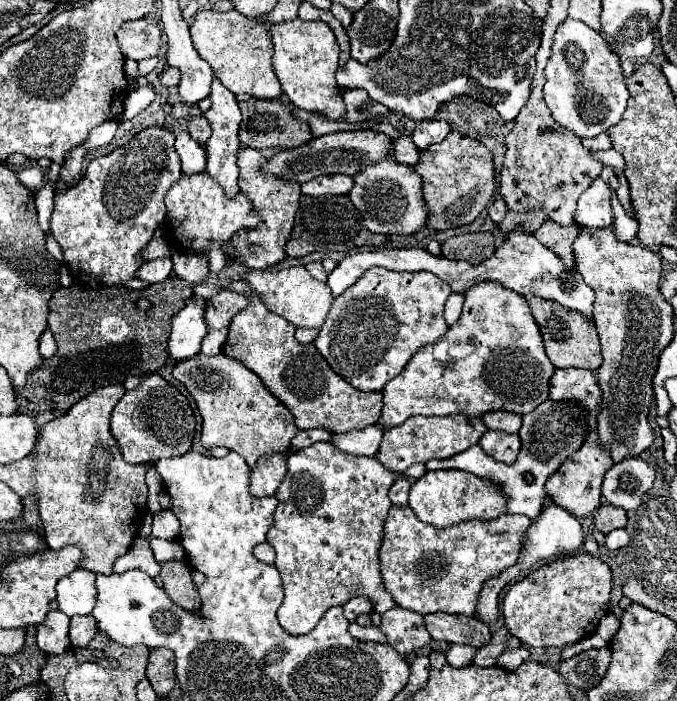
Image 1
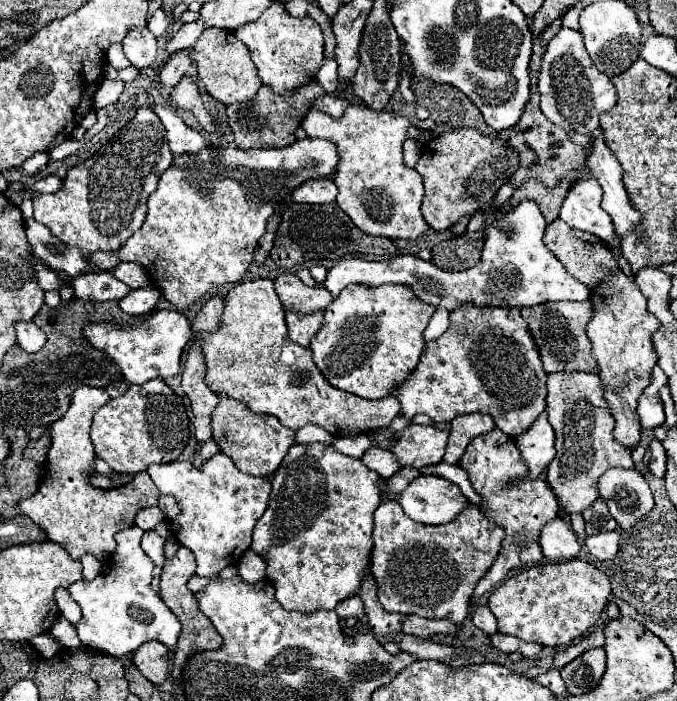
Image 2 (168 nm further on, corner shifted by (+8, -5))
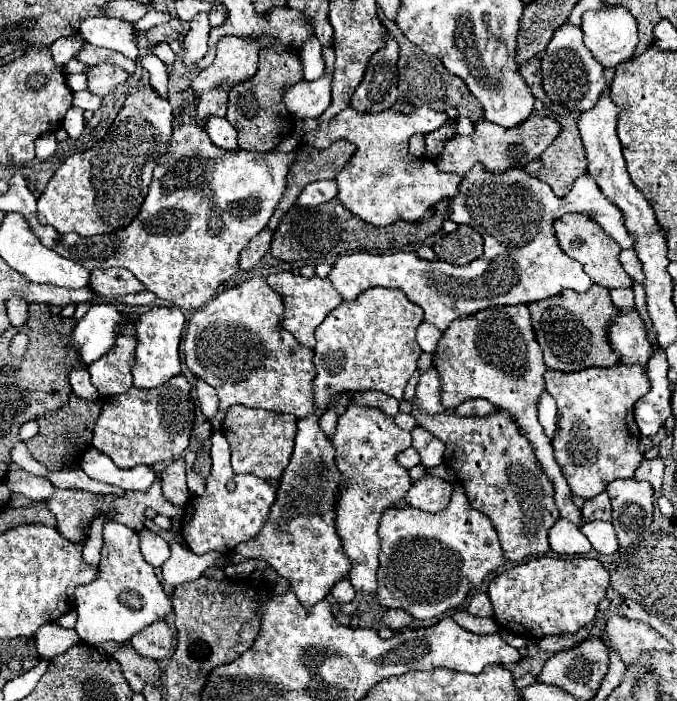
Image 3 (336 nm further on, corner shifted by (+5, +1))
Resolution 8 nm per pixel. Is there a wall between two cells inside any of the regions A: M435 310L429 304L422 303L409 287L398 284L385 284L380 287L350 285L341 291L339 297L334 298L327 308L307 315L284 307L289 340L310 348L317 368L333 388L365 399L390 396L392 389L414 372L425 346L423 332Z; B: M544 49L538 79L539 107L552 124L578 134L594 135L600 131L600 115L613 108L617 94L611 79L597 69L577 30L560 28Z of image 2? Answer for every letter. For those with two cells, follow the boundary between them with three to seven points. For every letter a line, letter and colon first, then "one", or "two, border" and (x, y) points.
A: two, border (324, 310), (320, 328), (312, 336), (308, 346)
B: one

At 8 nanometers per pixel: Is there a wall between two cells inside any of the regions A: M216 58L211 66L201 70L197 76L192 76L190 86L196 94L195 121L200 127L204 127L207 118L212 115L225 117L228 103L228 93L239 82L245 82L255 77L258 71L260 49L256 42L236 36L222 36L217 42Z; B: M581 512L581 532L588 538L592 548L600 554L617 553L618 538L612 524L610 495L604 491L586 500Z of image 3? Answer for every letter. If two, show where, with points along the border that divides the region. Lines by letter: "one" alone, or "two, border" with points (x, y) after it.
A: one
B: two, border (611, 521), (593, 520), (583, 523)

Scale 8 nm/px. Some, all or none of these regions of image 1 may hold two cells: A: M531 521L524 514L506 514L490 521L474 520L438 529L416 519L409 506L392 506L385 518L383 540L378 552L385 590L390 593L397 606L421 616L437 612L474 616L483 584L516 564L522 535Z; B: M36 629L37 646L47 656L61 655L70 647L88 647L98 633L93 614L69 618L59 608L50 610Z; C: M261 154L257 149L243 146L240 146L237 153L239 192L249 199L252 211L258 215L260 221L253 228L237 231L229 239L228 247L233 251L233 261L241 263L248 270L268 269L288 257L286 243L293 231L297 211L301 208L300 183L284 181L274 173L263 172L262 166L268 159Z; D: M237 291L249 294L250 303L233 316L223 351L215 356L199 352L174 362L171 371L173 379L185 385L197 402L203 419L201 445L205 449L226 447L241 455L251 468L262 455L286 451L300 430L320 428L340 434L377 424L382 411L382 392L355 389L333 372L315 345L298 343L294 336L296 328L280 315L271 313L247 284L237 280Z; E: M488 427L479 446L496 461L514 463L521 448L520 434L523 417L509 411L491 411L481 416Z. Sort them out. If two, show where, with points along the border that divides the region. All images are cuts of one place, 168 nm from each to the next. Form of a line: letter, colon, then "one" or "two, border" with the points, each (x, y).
A: one
B: two, border (70, 618), (68, 639), (72, 646)
C: one
D: two, border (222, 352), (250, 368), (292, 414), (295, 425), (300, 429)
E: two, border (488, 430), (495, 429), (518, 434)

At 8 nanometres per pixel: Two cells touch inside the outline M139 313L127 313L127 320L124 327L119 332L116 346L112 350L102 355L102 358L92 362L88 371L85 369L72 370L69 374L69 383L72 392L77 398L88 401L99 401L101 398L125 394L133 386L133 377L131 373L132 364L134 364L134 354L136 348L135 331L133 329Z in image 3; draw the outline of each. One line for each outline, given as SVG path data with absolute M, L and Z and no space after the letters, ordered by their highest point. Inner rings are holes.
M137 312L127 313L127 320L119 332L116 346L88 367L92 385L96 386L102 398L125 394L133 386L131 367L136 348L133 326L138 316Z
M85 369L72 370L69 374L69 383L77 398L88 401L99 401L102 398L96 386L92 385L90 373Z

